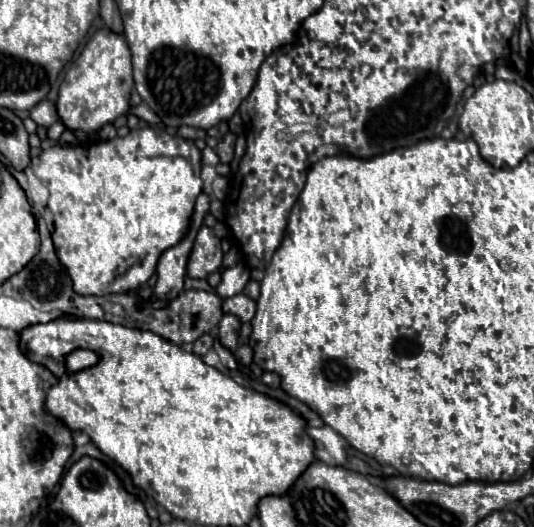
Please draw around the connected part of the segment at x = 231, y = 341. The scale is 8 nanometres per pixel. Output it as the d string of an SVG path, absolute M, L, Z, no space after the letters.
M224 314L220 320L220 342L228 350L236 350L238 346L238 330L240 330L240 320L234 314Z

